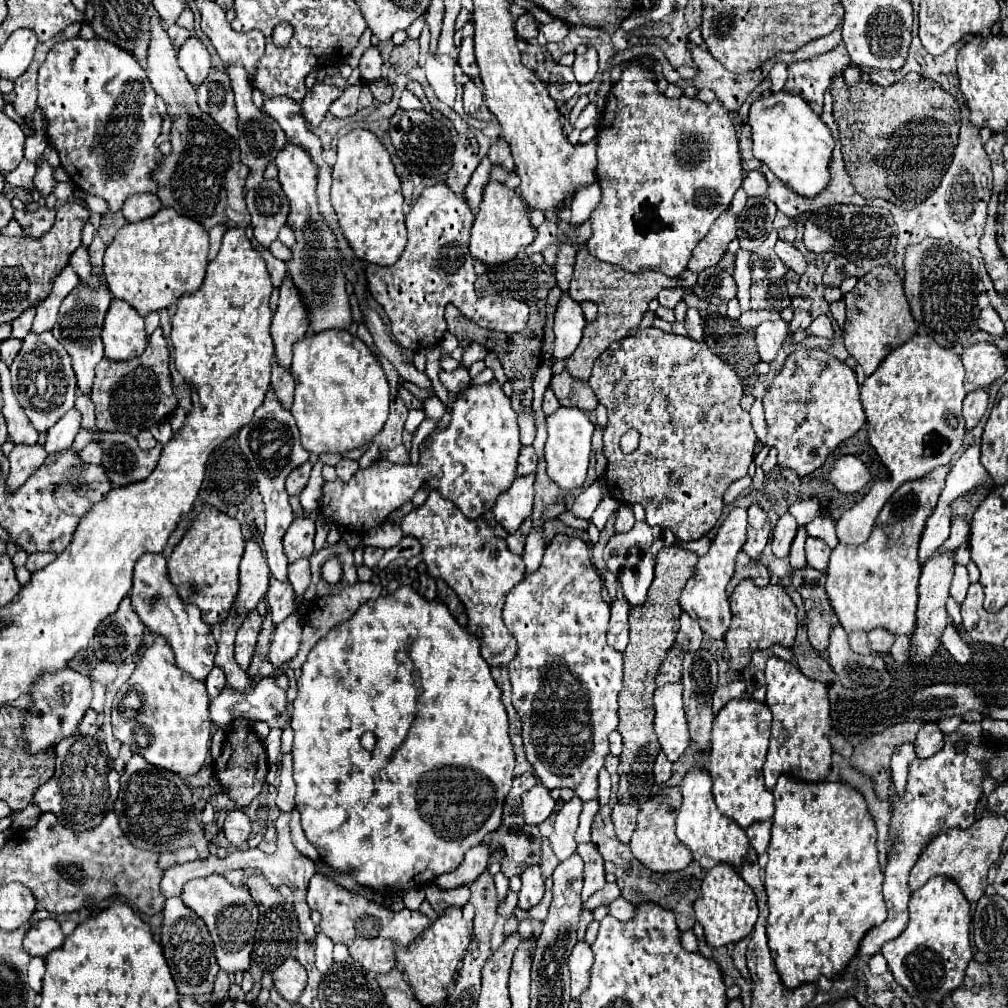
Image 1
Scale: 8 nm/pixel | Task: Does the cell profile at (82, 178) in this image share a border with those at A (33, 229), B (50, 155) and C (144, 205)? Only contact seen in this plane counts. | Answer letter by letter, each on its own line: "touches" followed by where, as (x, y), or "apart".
A: apart
B: touches (57, 151)
C: touches (136, 194)

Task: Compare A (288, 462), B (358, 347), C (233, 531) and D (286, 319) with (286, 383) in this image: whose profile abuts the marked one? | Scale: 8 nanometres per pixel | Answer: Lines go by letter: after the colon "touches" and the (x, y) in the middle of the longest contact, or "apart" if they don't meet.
A: touches (278, 399)
B: touches (294, 387)
C: apart
D: touches (281, 364)

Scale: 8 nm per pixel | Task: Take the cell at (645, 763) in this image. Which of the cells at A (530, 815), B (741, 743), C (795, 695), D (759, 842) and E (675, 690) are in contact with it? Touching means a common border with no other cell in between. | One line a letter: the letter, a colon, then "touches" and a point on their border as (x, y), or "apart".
A: apart
B: apart
C: apart
D: apart
E: touches (654, 720)

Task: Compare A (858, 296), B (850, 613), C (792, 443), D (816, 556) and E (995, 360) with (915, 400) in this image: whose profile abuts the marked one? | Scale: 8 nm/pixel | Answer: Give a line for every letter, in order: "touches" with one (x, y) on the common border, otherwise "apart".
A: touches (890, 352)
B: touches (861, 542)
C: touches (862, 406)
D: touches (822, 540)
E: touches (964, 375)

